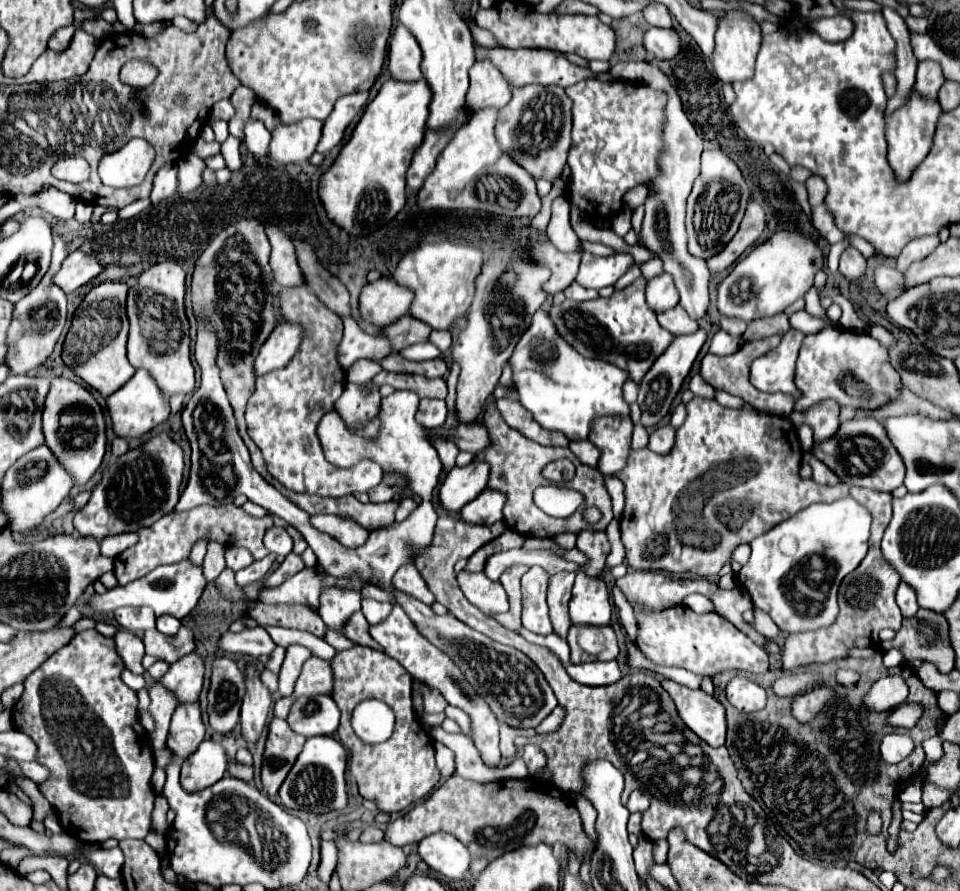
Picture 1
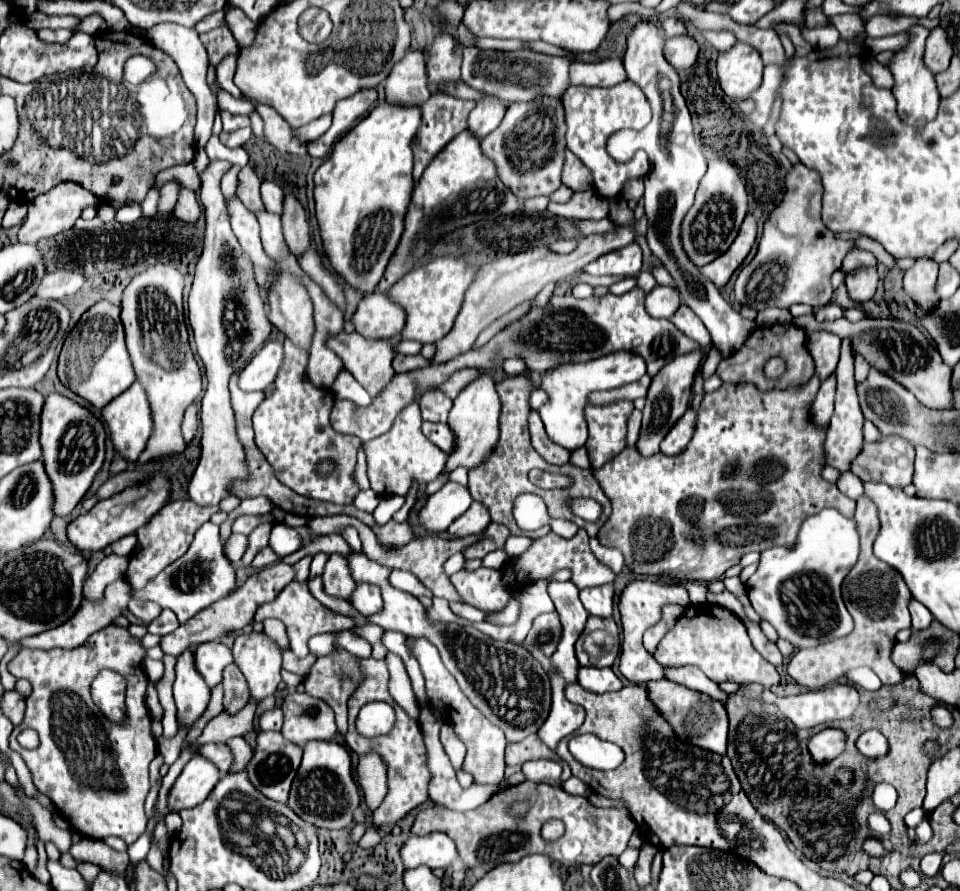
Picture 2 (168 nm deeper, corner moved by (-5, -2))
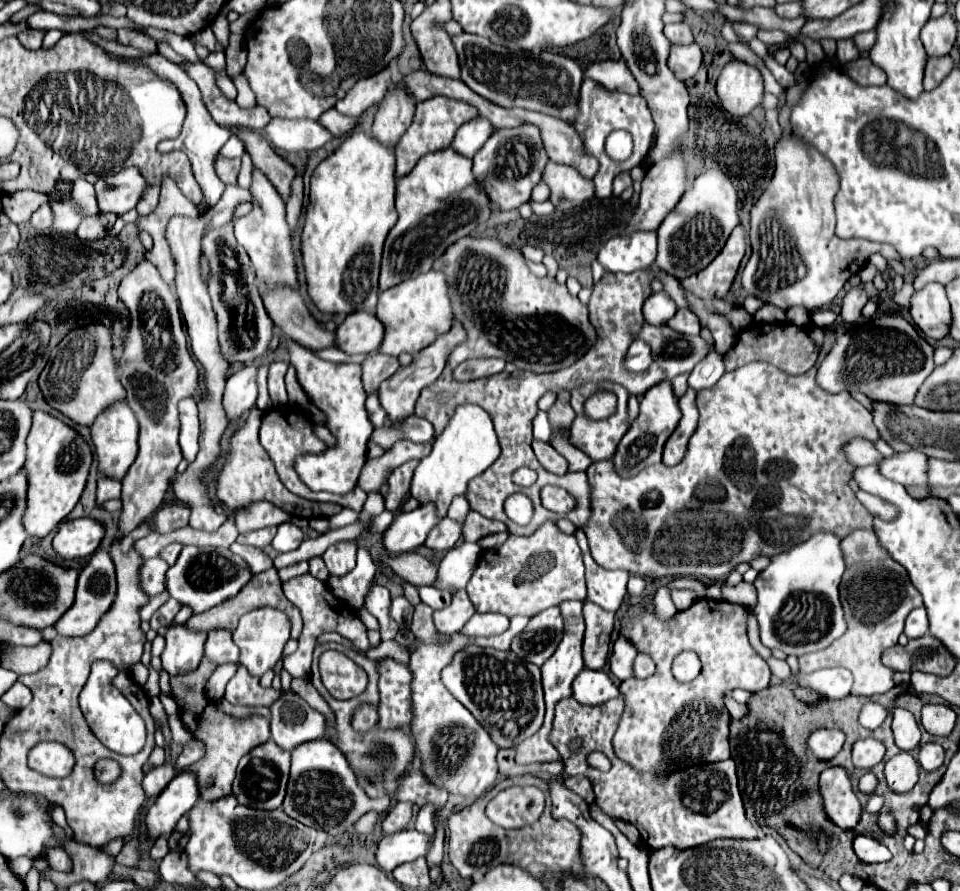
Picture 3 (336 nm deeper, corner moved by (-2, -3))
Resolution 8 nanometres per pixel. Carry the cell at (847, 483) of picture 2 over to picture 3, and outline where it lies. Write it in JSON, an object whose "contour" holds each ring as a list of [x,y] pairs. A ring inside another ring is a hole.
{"contour":[[[857,490],[855,496],[857,496],[857,500],[859,500],[871,514],[877,514],[877,516],[881,516],[881,518],[885,518],[885,520],[891,520],[893,516],[897,516],[897,508],[891,506],[889,502],[877,498],[877,496],[871,496],[871,494],[863,492],[863,490]]]}

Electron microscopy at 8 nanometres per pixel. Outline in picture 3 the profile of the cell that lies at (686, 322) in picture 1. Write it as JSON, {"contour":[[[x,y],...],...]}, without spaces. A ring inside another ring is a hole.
{"contour":[[[679,308],[677,314],[667,324],[673,330],[681,332],[681,334],[693,334],[693,336],[697,336],[701,332],[701,324],[699,324],[697,316],[691,310],[687,310],[687,308]]]}

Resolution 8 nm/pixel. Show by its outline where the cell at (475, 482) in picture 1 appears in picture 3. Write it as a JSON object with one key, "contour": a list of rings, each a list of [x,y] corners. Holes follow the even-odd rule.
{"contour":[[[423,504],[411,512],[401,512],[385,530],[383,544],[389,552],[395,554],[411,552],[425,542],[437,522],[439,516],[435,504]]]}

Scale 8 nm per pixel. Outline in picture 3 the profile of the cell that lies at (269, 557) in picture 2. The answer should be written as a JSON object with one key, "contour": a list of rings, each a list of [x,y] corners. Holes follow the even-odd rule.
{"contour":[[[269,526],[269,528],[255,530],[255,532],[239,534],[237,542],[239,542],[239,544],[249,544],[249,546],[255,546],[255,548],[261,548],[261,550],[263,550],[265,546],[269,546],[269,544],[271,544],[271,540],[273,540],[273,536],[275,536],[275,530],[277,530],[277,528]]]}

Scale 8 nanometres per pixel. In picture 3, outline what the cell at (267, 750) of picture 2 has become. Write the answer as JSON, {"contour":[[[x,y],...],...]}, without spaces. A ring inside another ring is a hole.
{"contour":[[[267,740],[265,744],[253,748],[249,754],[241,758],[237,766],[237,778],[233,782],[233,794],[239,798],[241,804],[251,806],[251,808],[259,808],[259,810],[279,808],[285,798],[289,764],[291,764],[291,752],[285,752],[273,740]]]}

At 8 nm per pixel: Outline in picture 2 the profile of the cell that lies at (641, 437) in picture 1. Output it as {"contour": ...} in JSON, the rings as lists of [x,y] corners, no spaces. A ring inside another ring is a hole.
{"contour":[[[634,409],[630,419],[628,419],[628,445],[630,447],[636,445],[636,439],[638,439],[638,433],[640,433],[640,421],[642,421],[642,413],[638,409]]]}

